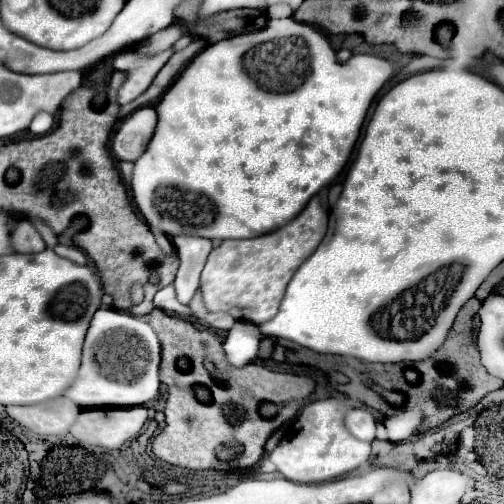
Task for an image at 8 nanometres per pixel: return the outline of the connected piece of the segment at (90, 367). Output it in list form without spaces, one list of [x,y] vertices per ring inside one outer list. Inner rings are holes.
[[[100,307],[86,333],[82,365],[76,381],[64,393],[78,403],[100,403],[100,405],[80,405],[80,407],[134,407],[144,405],[160,395],[160,341],[154,329],[126,313],[116,309]]]

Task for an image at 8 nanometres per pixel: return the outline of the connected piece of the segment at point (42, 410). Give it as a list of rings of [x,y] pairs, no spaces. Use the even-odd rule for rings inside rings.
[[[54,399],[52,403],[40,403],[32,407],[6,407],[6,413],[20,425],[42,435],[54,435],[68,431],[72,419],[80,409],[68,399]]]

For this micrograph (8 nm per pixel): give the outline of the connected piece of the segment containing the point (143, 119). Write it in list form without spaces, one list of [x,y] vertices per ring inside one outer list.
[[[152,107],[136,109],[128,115],[112,139],[112,153],[118,161],[136,161],[144,153],[156,127],[156,111]]]

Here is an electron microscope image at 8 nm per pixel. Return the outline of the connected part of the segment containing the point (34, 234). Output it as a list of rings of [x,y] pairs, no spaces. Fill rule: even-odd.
[[[28,219],[18,221],[18,225],[12,233],[12,247],[16,253],[36,253],[36,251],[46,249],[42,237],[38,235],[38,231],[32,227],[32,223]]]

